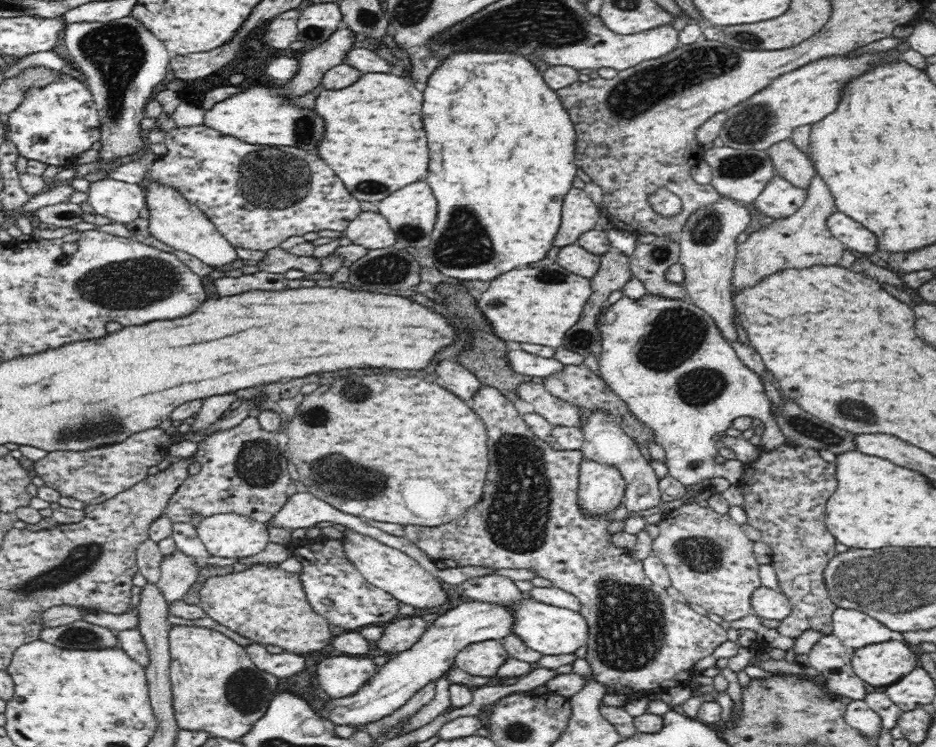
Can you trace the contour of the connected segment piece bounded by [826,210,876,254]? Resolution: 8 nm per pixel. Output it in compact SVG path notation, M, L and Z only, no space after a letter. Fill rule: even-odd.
M836 211L826 218L826 227L846 248L853 248L862 254L876 252L876 237L866 227L843 212Z

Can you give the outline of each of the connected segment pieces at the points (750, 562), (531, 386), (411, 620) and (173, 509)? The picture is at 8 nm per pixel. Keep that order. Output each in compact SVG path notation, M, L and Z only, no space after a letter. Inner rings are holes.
M684 503L664 514L657 526L659 536L653 540L652 554L664 563L671 578L671 586L679 590L689 604L699 604L709 613L717 614L728 622L755 614L751 599L755 590L761 587L759 564L754 559L753 541L746 537L736 521L729 515L716 513L710 507Z
M526 382L517 389L516 394L524 402L532 404L533 412L542 415L554 427L582 426L579 407L548 393L543 385Z
M402 617L384 625L378 648L384 652L400 653L408 650L426 632L428 624L421 617Z
M248 417L233 429L220 431L206 437L197 445L196 459L202 466L197 475L188 475L188 478L177 488L172 498L169 498L165 515L172 524L190 523L192 514L212 516L234 513L242 517L248 517L257 523L266 523L286 504L293 494L298 492L296 488L295 474L288 467L288 457L282 453L276 441L276 433L268 432L262 428L256 417Z

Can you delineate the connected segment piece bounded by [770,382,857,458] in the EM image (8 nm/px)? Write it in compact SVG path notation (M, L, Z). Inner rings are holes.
M776 382L775 389L781 394L780 402L773 404L770 408L770 414L773 416L778 428L782 432L782 436L785 436L785 444L798 445L806 448L812 448L812 450L830 451L836 457L846 454L846 452L856 452L855 436L852 436L850 432L842 430L842 428L836 428L836 426L830 426L824 421L817 419L812 414L807 413L800 405L796 404L790 397L782 393L780 384Z

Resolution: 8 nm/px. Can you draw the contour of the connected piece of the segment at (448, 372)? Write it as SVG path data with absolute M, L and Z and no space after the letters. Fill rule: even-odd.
M440 362L436 366L436 374L440 378L440 384L462 400L470 400L478 394L478 390L482 390L482 380L459 363Z

